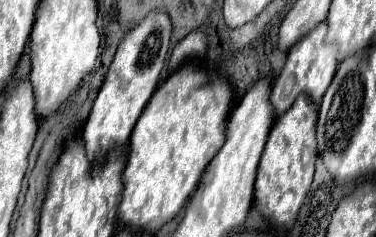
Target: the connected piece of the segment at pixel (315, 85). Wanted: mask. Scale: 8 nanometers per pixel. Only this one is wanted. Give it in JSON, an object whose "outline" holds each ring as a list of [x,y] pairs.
{"outline":[[[321,23],[289,49],[287,63],[271,87],[271,105],[275,115],[283,115],[293,105],[293,99],[297,99],[299,93],[307,93],[315,103],[321,103],[339,63],[337,49],[325,41],[325,35],[327,35],[327,23]]]}

